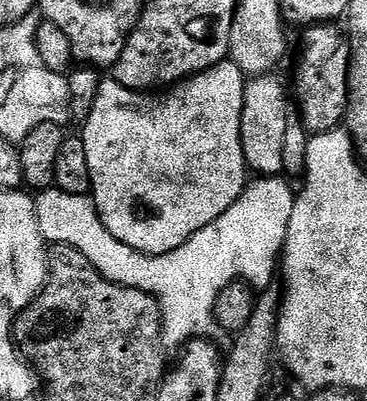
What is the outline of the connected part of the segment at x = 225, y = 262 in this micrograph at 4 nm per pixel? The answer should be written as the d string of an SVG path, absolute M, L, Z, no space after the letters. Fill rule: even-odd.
M264 176L255 178L244 188L243 193L209 226L197 230L193 238L186 240L177 250L166 252L160 256L147 256L143 252L133 250L133 246L125 246L105 226L99 217L99 211L94 199L90 195L78 196L65 193L59 187L48 188L40 191L34 197L37 226L41 230L44 241L48 245L68 244L73 250L85 254L89 262L109 282L120 284L126 288L136 288L147 292L159 302L159 309L163 315L163 342L168 349L179 350L188 342L196 338L214 337L217 332L215 322L215 299L225 290L225 286L236 282L251 285L252 289L262 290L276 279L277 269L281 264L283 243L287 240L289 218L293 218L293 206L296 193L286 184L286 179L279 176Z

